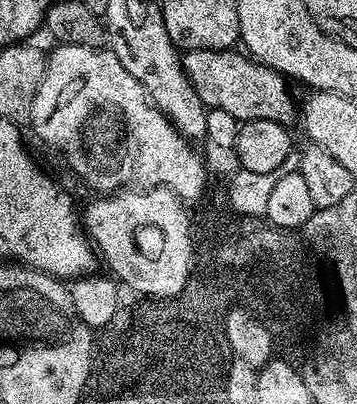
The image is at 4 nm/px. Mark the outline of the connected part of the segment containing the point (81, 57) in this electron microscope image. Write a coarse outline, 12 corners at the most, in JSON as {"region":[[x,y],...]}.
{"region":[[54,46],[28,122],[93,193],[205,191],[112,50]]}

